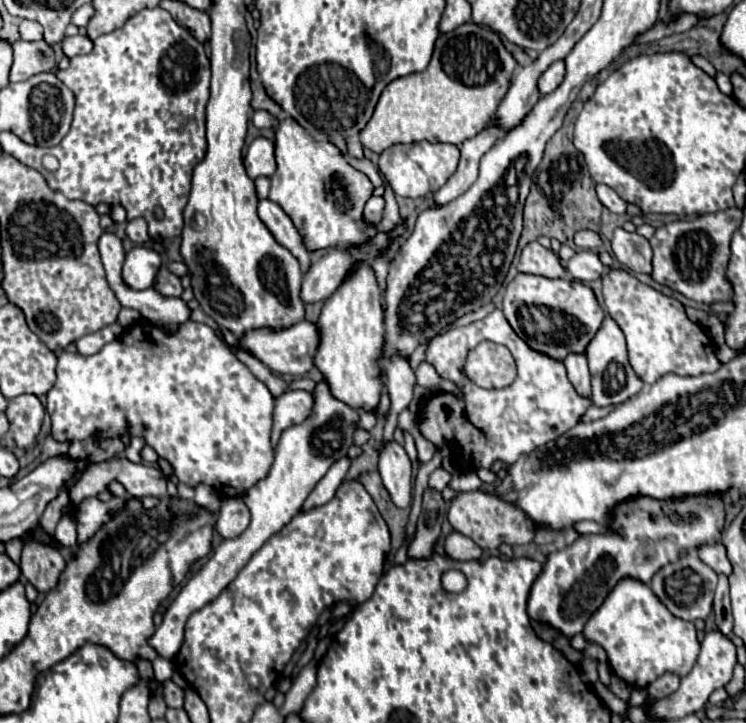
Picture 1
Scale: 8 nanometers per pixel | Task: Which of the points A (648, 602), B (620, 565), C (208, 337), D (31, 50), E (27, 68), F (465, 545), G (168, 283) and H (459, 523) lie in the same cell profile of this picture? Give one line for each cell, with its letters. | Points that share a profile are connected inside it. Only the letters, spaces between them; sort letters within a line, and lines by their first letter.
A
B
C
D E
F
G
H

